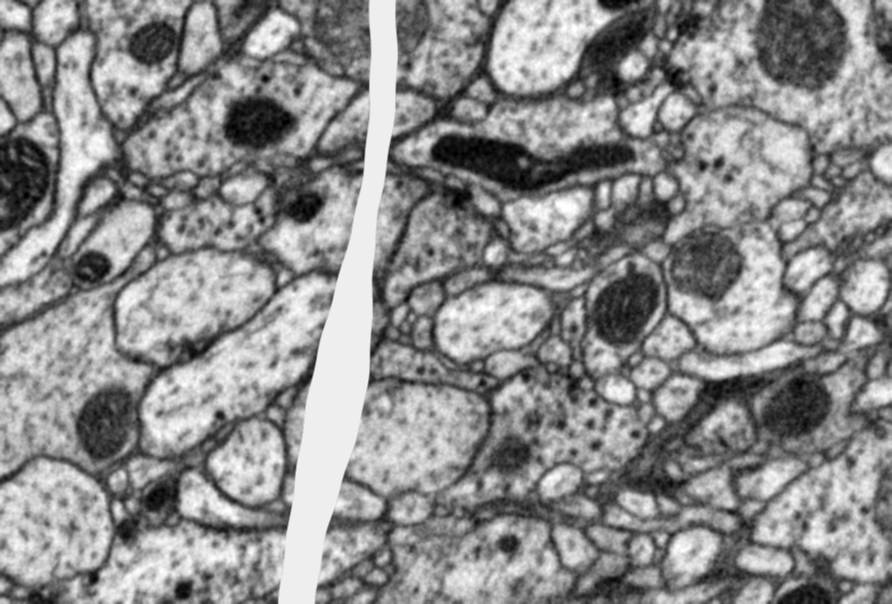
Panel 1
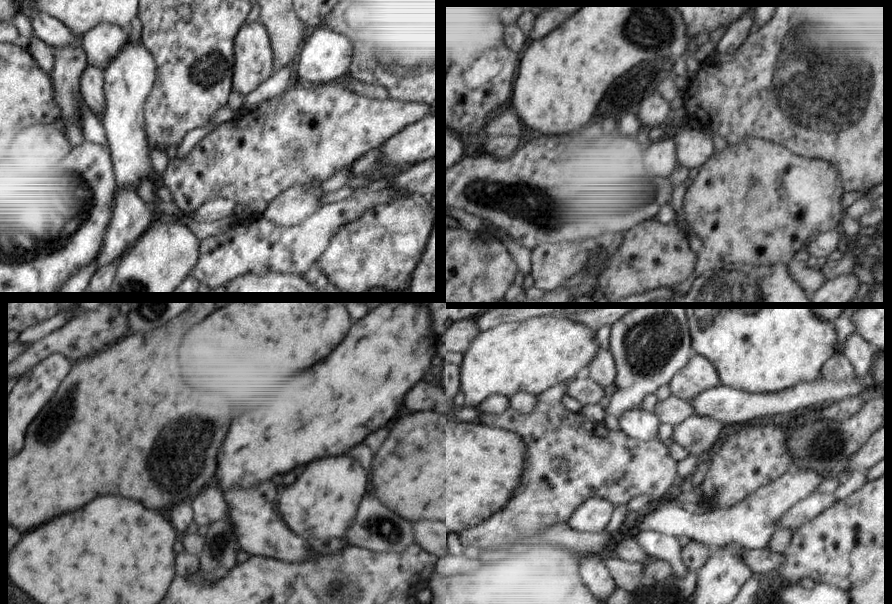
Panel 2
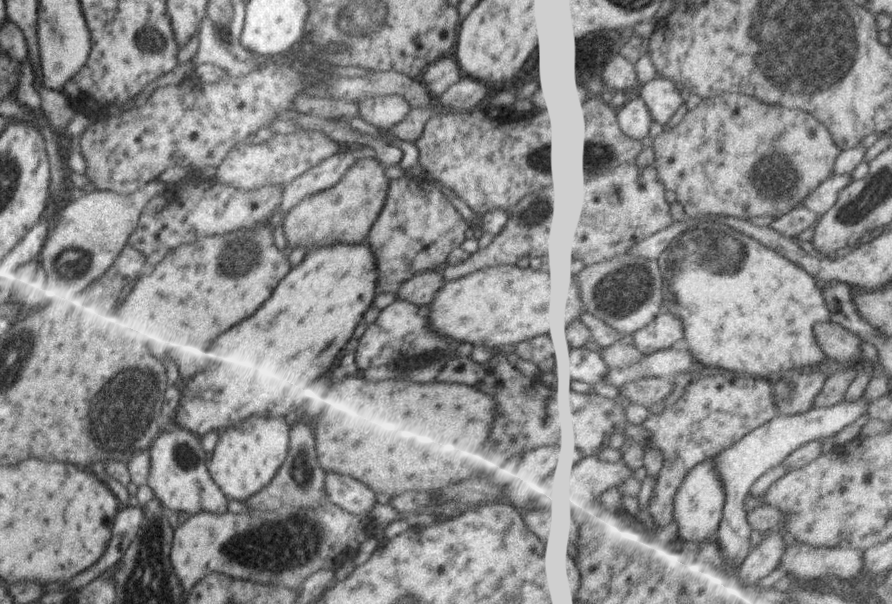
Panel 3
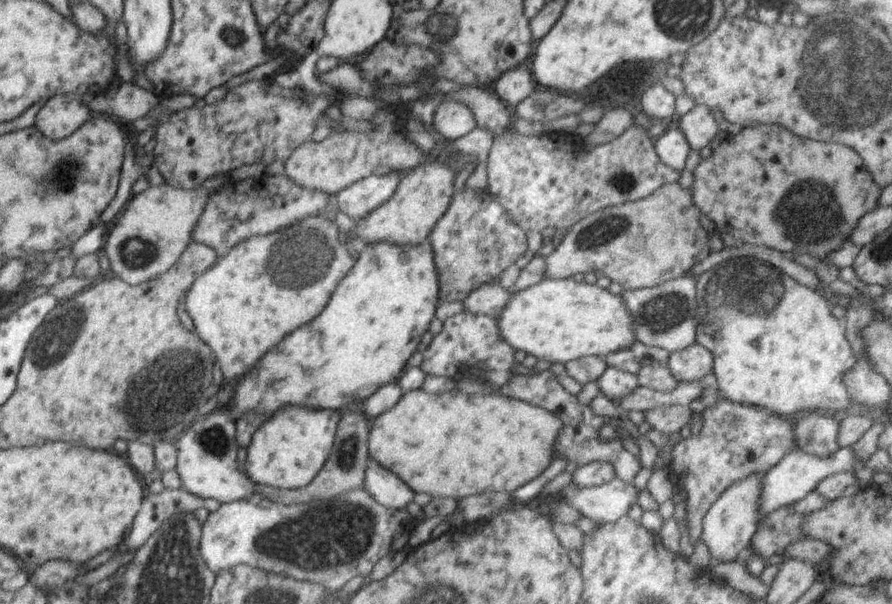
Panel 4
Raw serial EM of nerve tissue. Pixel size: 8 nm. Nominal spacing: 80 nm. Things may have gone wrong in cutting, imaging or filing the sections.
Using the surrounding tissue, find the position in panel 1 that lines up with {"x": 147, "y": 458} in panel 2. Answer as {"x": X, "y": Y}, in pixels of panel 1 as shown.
{"x": 78, "y": 419}

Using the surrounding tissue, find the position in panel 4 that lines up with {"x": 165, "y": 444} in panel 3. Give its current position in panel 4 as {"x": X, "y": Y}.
{"x": 202, "y": 434}

